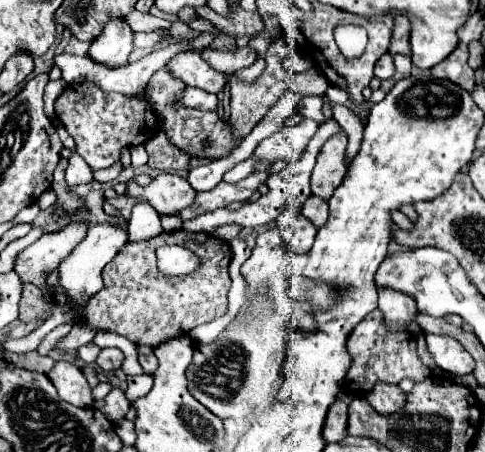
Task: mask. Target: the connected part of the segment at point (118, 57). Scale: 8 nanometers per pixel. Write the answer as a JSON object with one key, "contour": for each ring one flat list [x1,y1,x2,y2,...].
{"contour":[[114,19,104,27,102,35,92,41,88,53,104,67,116,69,128,63,130,51,132,51,132,29,124,19]]}

